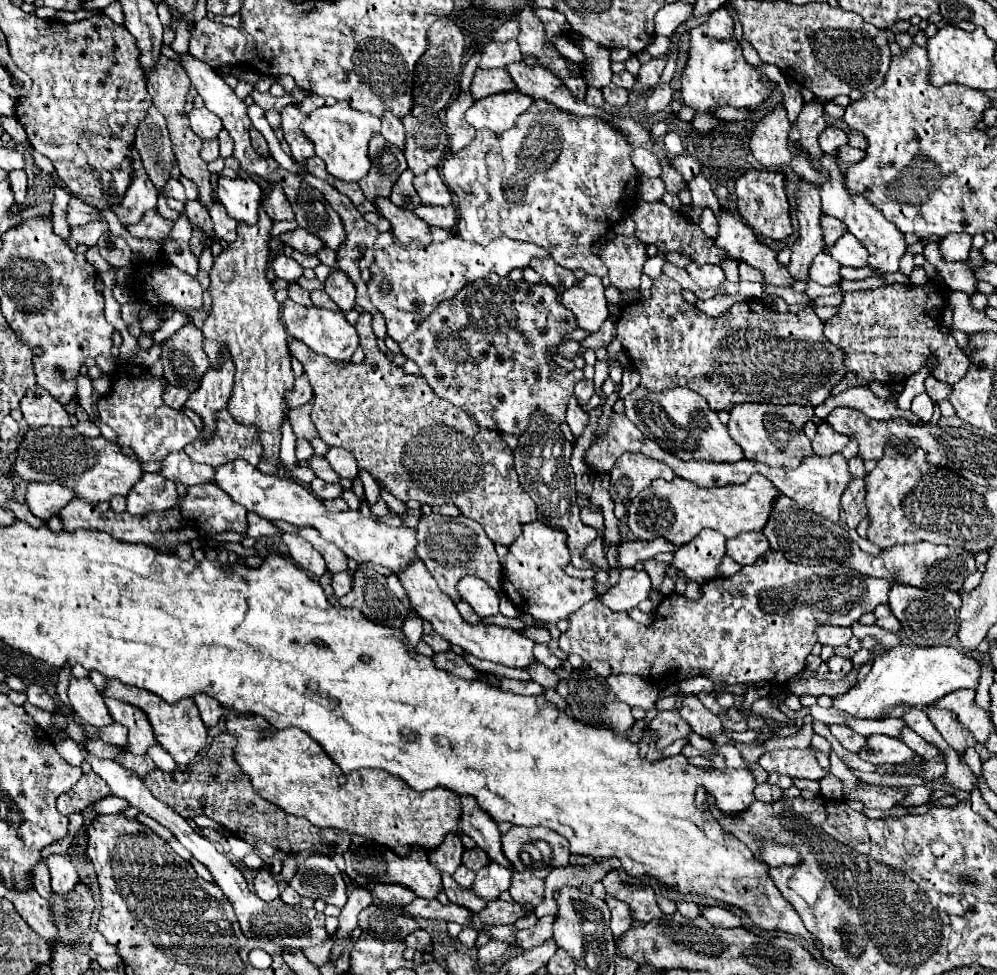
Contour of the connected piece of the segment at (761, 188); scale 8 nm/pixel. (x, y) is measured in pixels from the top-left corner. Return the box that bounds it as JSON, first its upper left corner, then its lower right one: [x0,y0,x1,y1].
[735,170,793,240]

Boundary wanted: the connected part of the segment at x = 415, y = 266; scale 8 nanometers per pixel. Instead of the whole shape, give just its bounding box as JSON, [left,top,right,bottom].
[367,236,547,342]

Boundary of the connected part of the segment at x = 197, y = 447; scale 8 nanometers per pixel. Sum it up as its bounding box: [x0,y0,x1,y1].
[185,410,263,468]

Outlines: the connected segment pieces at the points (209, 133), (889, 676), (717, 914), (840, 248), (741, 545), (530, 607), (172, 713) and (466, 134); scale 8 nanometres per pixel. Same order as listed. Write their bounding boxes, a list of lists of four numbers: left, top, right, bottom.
[[187,108,221,140],[833,646,979,720],[701,908,741,928],[823,232,867,268],[725,532,769,566],[501,522,597,626],[101,680,207,768],[447,92,475,152]]

